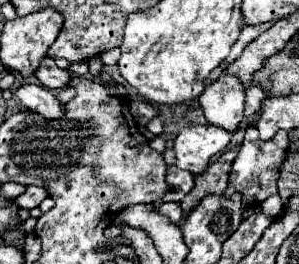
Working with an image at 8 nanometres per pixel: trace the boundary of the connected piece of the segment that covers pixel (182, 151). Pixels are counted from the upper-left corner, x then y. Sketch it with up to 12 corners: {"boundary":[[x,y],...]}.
{"boundary":[[189,125],[175,137],[177,167],[203,173],[233,133]]}

